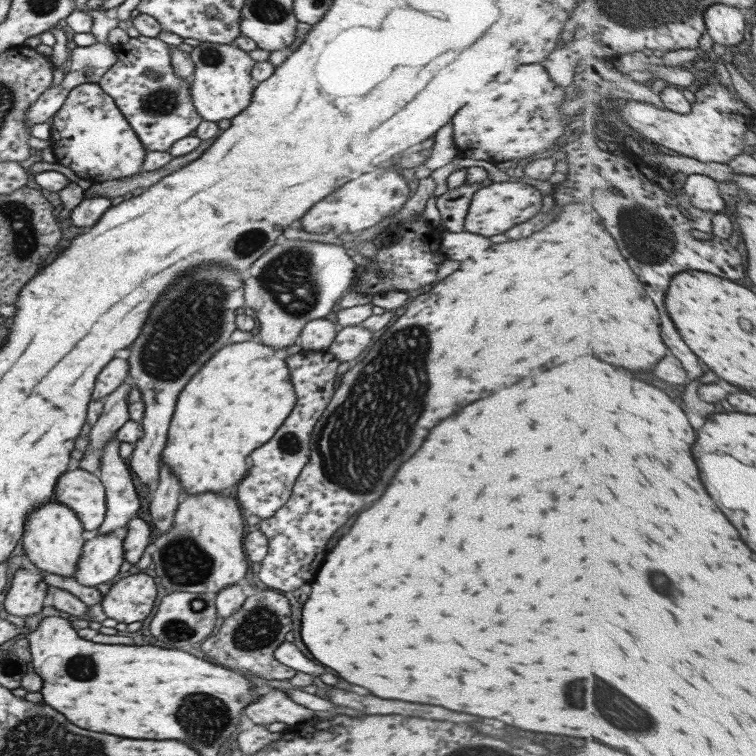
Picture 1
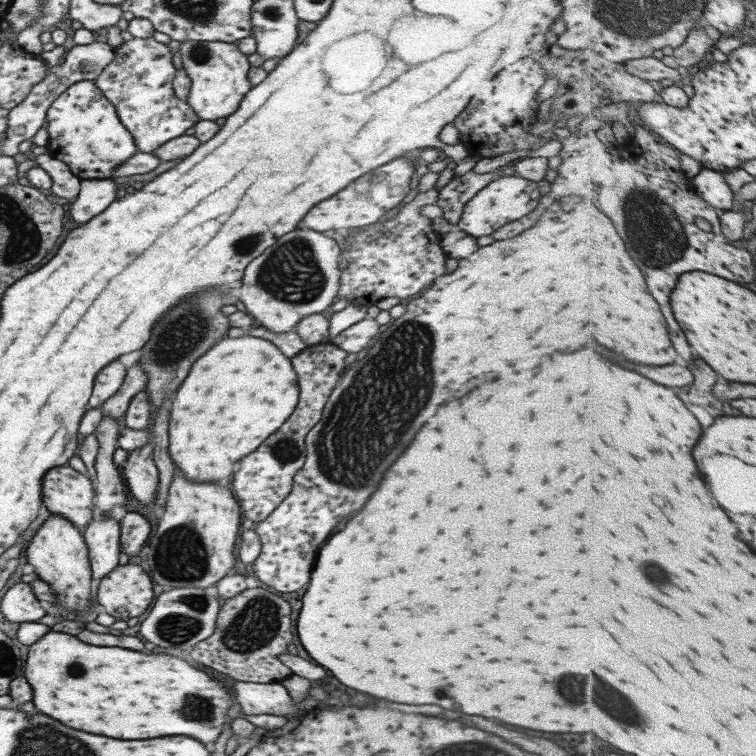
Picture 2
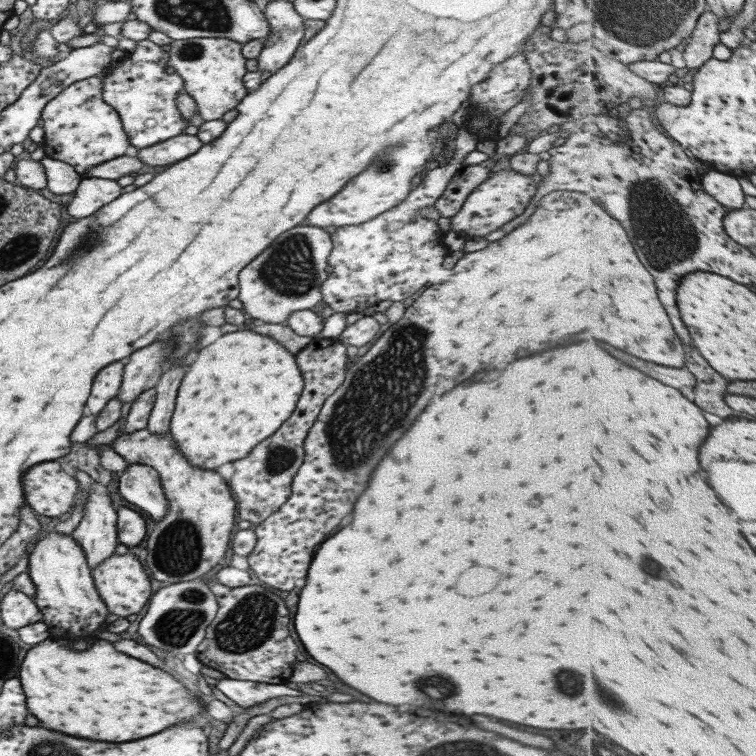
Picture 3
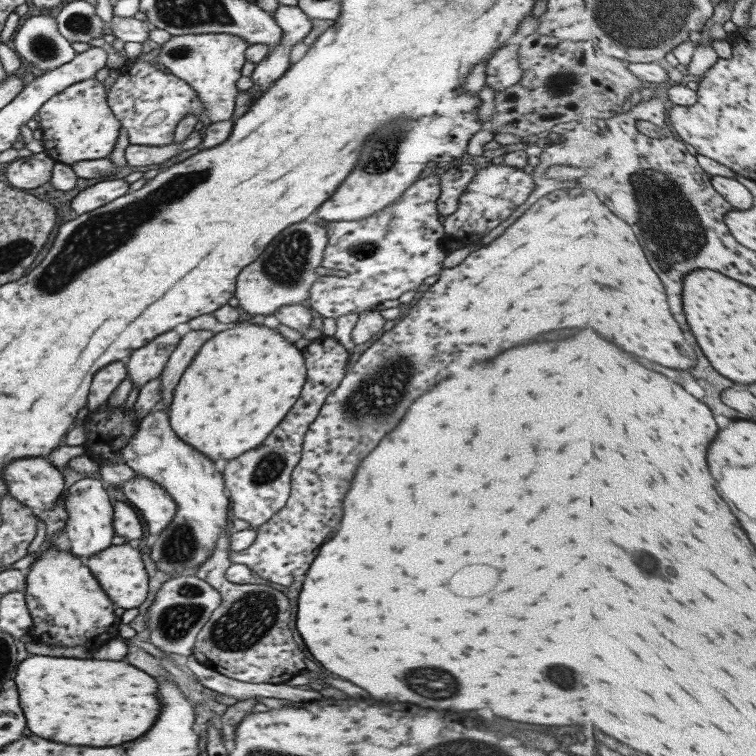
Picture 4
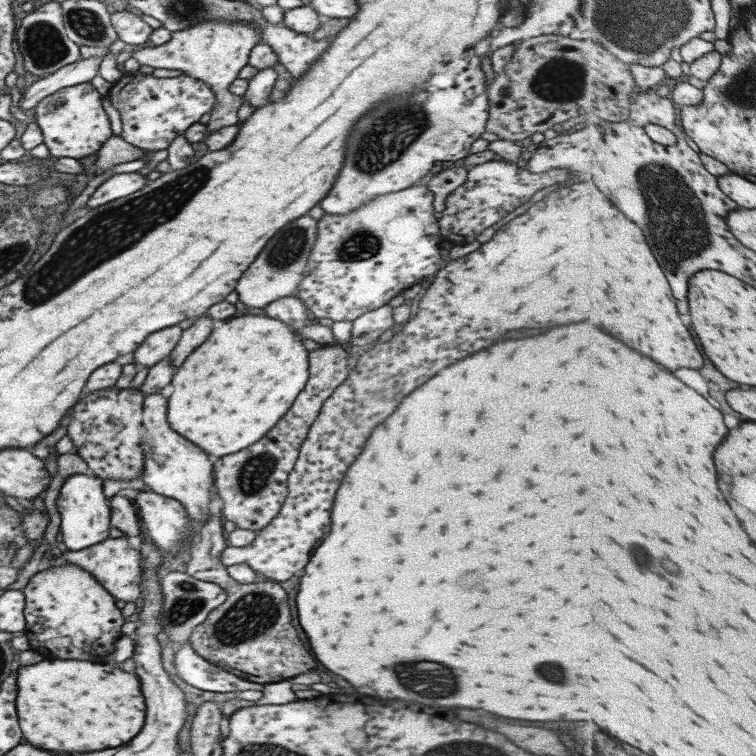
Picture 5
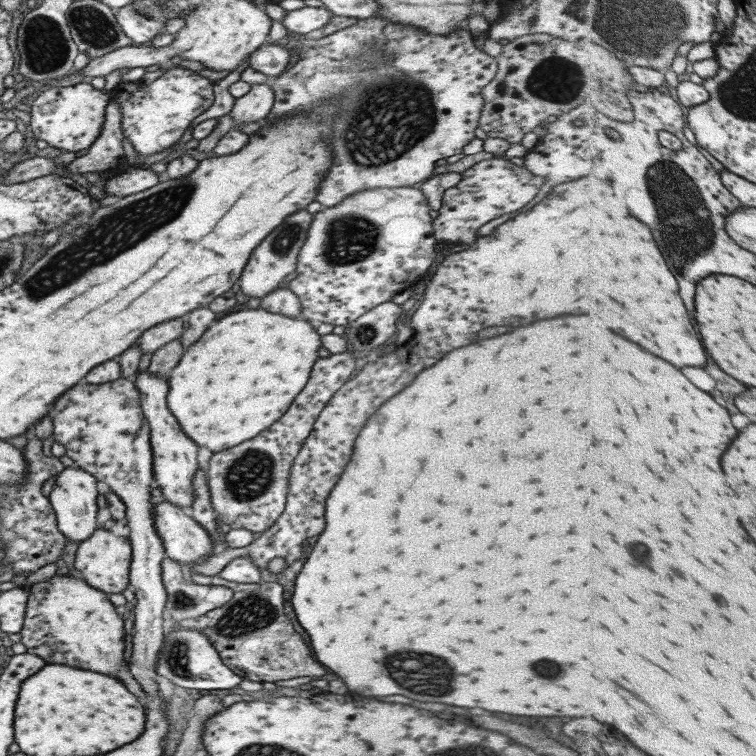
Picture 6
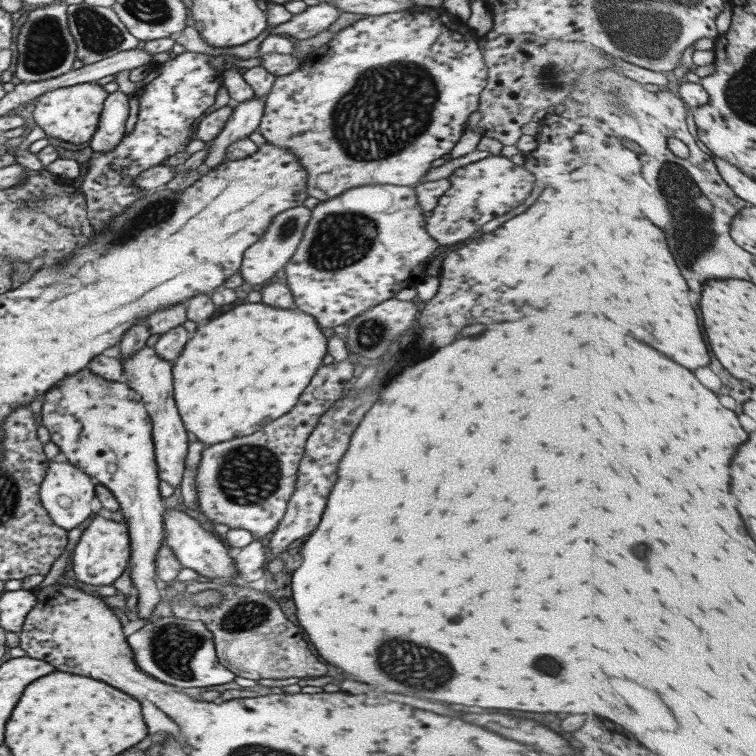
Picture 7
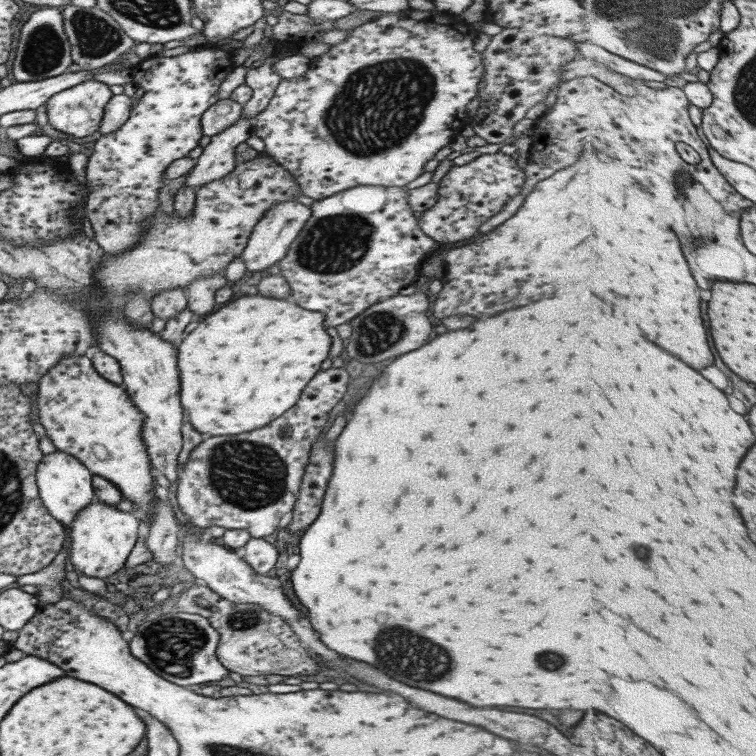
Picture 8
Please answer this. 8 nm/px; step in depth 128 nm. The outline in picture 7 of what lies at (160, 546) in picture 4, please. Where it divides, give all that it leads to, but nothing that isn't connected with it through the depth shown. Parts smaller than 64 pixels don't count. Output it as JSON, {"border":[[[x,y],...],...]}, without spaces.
{"border":[[[141,346],[133,356],[121,358],[123,382],[134,390],[143,403],[145,412],[151,421],[151,440],[154,446],[154,461],[159,480],[169,486],[179,486],[185,468],[187,444],[191,439],[184,429],[172,396],[172,362],[159,358],[153,348]]]}

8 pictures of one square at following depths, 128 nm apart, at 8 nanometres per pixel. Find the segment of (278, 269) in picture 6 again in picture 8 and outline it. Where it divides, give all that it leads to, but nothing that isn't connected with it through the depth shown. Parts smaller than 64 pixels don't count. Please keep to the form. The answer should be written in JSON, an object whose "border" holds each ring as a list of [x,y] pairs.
{"border":[[[298,201],[277,202],[275,206],[269,206],[269,210],[265,210],[265,214],[253,226],[245,248],[240,252],[245,270],[261,272],[261,270],[265,270],[269,266],[273,266],[275,262],[280,261],[285,256],[289,244],[294,241],[309,217],[310,208]]]}

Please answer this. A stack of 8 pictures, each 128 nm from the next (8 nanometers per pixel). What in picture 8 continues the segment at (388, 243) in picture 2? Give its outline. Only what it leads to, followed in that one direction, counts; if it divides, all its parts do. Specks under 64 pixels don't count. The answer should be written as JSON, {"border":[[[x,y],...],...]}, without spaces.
{"border":[[[359,185],[313,201],[308,206],[310,217],[289,244],[285,256],[277,261],[279,274],[290,288],[289,299],[305,310],[321,312],[323,326],[335,327],[348,323],[368,306],[396,296],[400,288],[413,285],[421,275],[421,262],[439,244],[417,226],[414,210],[407,203],[407,190],[406,187]]]}

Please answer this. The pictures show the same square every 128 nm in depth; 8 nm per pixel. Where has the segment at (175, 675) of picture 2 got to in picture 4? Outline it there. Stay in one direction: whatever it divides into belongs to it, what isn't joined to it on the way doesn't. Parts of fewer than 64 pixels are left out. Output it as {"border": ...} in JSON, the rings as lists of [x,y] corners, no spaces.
{"border":[[[29,654],[18,663],[12,679],[18,692],[19,707],[21,712],[25,712],[23,717],[27,720],[29,732],[61,744],[117,746],[145,734],[145,730],[153,726],[157,714],[161,712],[159,698],[155,696],[157,682],[149,674],[121,660],[79,660]]]}

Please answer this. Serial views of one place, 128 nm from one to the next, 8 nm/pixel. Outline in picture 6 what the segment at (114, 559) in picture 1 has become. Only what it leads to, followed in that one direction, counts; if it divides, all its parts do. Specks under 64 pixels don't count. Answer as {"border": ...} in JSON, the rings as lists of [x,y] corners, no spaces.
{"border":[[[65,466],[49,482],[45,494],[49,499],[56,522],[56,530],[67,541],[79,543],[93,535],[98,530],[97,520],[97,494],[98,480],[88,472],[77,466]]]}

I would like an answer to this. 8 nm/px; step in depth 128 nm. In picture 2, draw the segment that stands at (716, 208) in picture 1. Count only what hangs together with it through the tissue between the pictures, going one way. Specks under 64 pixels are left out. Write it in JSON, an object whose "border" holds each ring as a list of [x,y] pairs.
{"border":[[[702,168],[692,179],[692,185],[701,198],[722,212],[731,211],[733,199],[737,199],[733,188],[725,180],[725,174],[713,169]]]}

